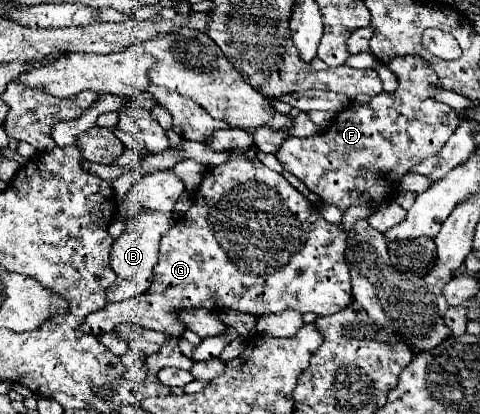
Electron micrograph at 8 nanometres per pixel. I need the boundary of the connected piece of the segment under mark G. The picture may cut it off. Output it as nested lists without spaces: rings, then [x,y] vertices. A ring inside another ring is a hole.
[[[256,148],[236,150],[230,152],[228,162],[204,172],[190,210],[162,234],[160,256],[154,266],[150,288],[132,300],[106,304],[106,308],[88,314],[80,324],[80,332],[92,332],[98,336],[110,332],[118,324],[132,322],[166,336],[180,336],[184,328],[178,328],[176,314],[184,308],[228,308],[254,316],[278,314],[284,310],[296,310],[300,314],[312,312],[316,316],[336,314],[352,304],[352,286],[348,280],[348,266],[344,264],[344,250],[346,234],[342,224],[330,224],[324,218],[320,220],[320,212],[306,196],[290,186],[282,174],[272,172],[256,158]]]

